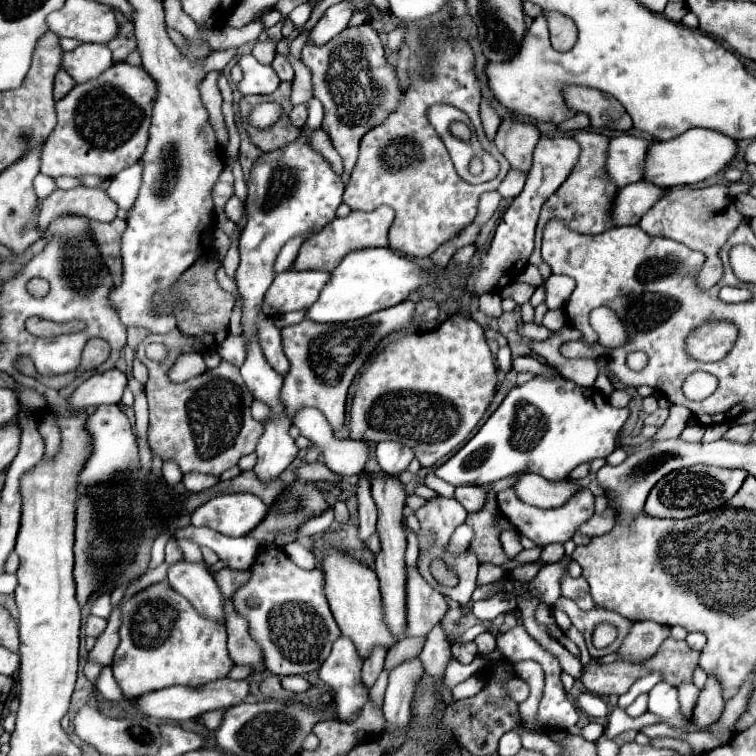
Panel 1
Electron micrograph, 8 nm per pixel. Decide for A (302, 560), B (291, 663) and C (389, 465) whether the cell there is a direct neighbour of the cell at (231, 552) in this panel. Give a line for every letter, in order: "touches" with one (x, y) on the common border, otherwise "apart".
A: apart
B: touches (256, 558)
C: apart

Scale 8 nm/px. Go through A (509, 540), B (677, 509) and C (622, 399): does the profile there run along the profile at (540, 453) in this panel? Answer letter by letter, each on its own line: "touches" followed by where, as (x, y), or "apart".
A: apart
B: apart
C: touches (616, 406)

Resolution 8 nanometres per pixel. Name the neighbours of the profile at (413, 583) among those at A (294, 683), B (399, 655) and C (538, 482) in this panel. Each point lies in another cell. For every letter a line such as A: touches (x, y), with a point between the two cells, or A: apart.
A: apart
B: touches (415, 637)
C: apart

